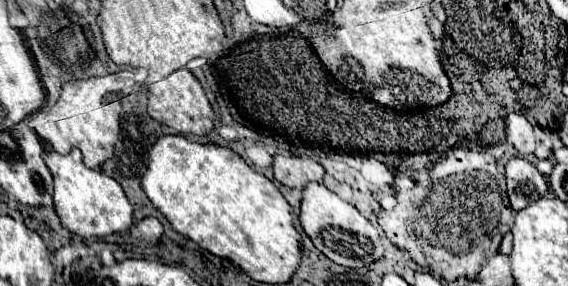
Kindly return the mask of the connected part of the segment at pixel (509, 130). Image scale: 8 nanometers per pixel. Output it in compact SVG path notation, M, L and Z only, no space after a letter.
M508 114L506 116L506 140L522 154L530 156L536 148L534 142L534 128L522 114Z

